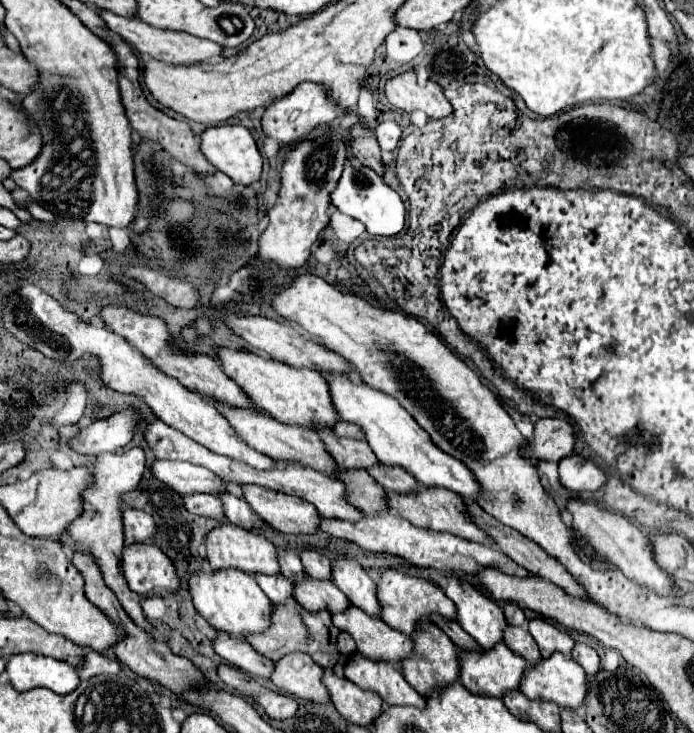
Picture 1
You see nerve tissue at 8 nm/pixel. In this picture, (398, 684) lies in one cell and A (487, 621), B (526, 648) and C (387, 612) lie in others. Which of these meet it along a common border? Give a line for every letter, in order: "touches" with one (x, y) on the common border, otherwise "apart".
A: apart
B: apart
C: apart

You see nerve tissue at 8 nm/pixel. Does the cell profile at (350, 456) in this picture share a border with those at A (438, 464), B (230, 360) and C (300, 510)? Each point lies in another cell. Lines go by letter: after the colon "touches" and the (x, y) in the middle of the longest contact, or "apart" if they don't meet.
A: touches (372, 449)
B: touches (322, 426)
C: apart

